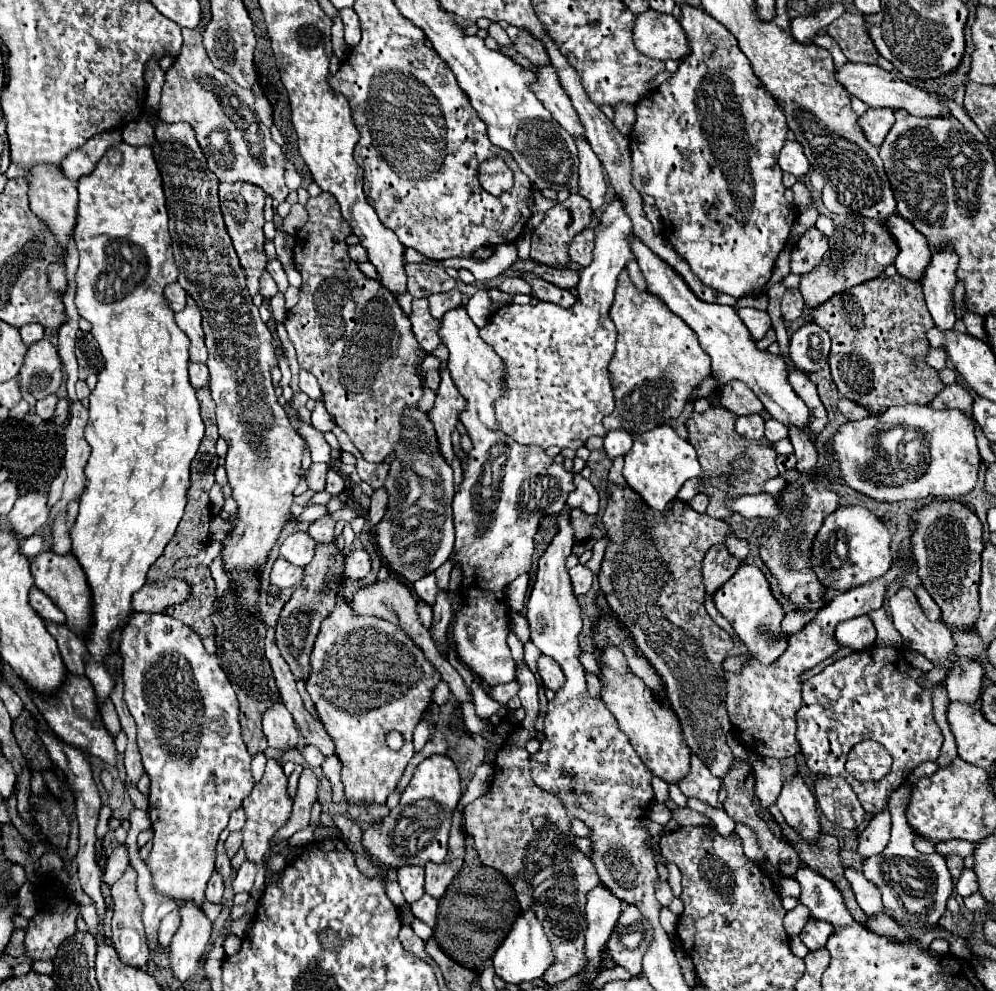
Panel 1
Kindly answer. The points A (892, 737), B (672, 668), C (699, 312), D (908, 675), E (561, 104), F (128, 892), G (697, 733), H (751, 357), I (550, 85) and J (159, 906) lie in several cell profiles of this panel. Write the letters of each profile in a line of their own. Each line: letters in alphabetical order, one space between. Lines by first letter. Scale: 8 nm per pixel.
A D
B G
C H
E I
F
J

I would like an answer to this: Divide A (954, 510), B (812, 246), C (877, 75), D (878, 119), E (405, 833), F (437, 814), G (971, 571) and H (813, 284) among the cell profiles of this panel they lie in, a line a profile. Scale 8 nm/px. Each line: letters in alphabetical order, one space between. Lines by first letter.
A G
B
C
D
E F
H

